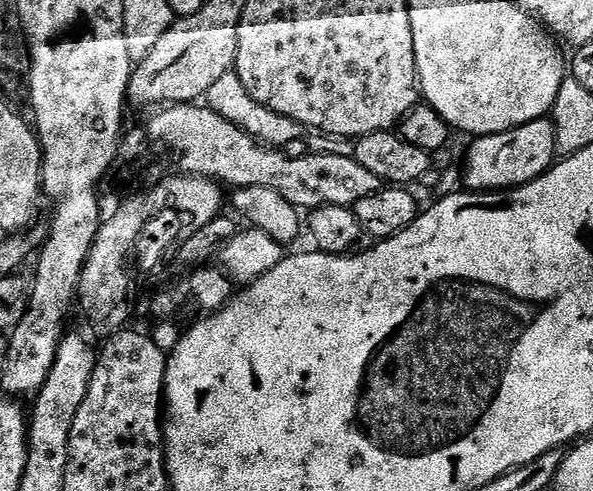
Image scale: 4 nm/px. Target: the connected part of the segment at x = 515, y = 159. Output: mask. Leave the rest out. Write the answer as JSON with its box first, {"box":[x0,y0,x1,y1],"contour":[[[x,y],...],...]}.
{"box":[465,118,556,192],"contour":[[[541,118],[515,130],[499,134],[484,134],[473,139],[466,154],[465,189],[470,192],[513,190],[545,174],[556,161],[556,136],[553,121]]]}

